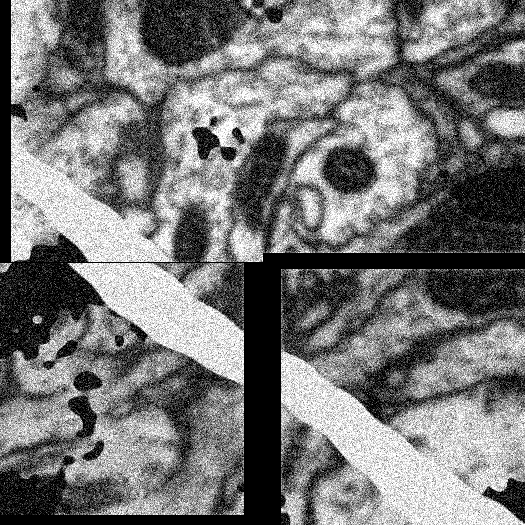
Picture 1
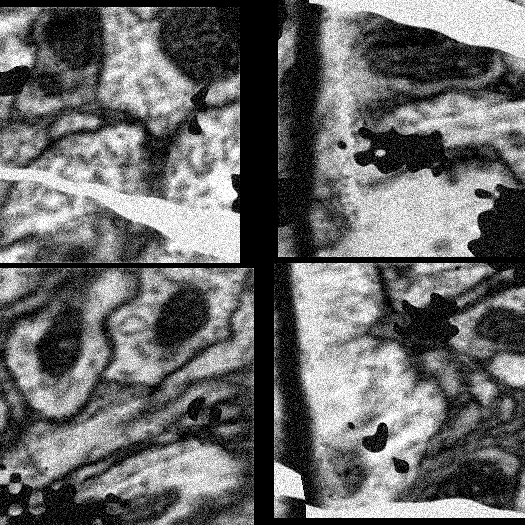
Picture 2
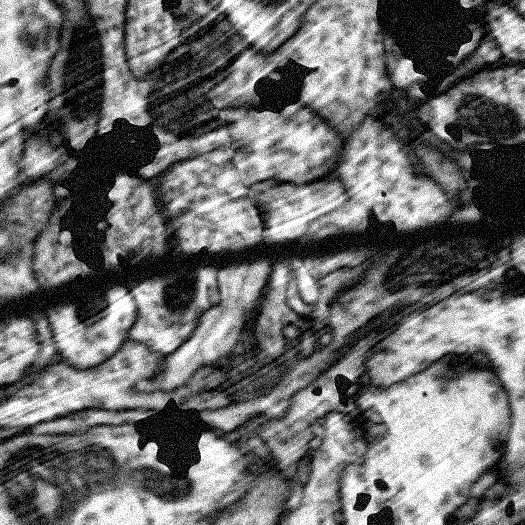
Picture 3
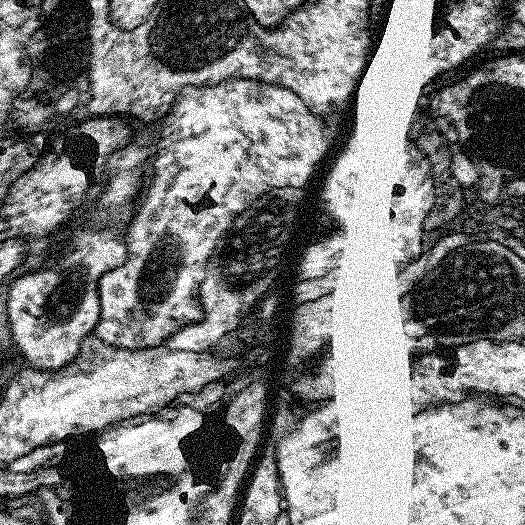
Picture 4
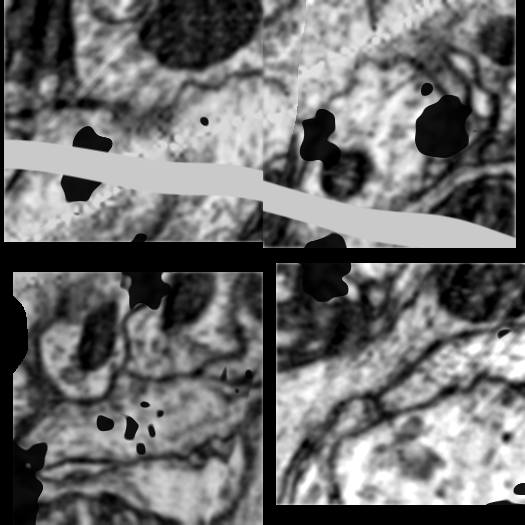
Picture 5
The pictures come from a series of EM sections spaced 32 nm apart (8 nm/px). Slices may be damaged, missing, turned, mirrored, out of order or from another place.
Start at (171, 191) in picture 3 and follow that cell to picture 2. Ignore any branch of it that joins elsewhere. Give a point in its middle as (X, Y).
(216, 177)

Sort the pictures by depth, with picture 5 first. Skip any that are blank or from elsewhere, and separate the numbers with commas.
5, 4, 1, 2, 3

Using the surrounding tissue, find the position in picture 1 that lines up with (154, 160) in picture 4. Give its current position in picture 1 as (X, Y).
(159, 137)

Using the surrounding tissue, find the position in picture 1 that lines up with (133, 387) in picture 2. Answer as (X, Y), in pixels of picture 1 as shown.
(99, 359)

